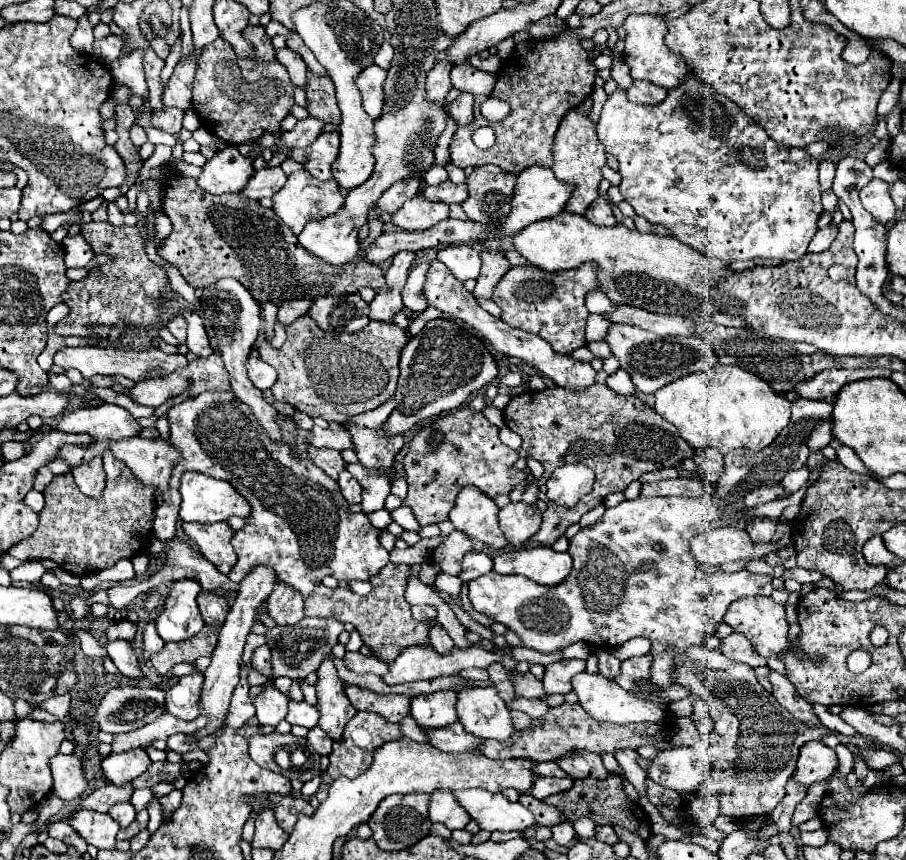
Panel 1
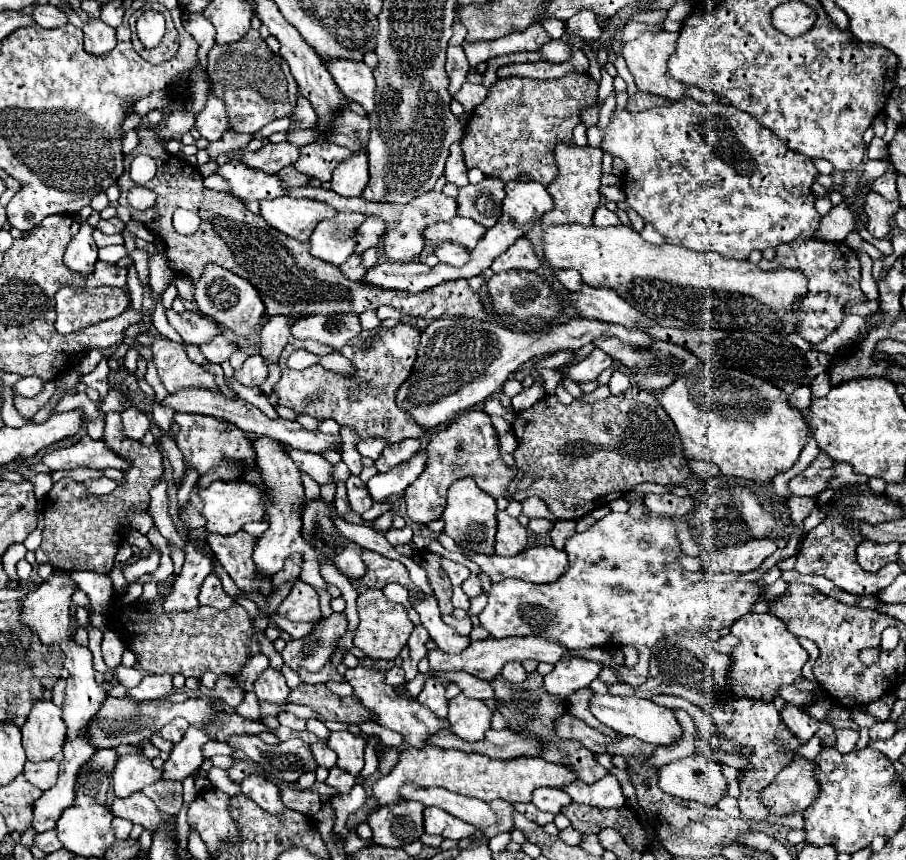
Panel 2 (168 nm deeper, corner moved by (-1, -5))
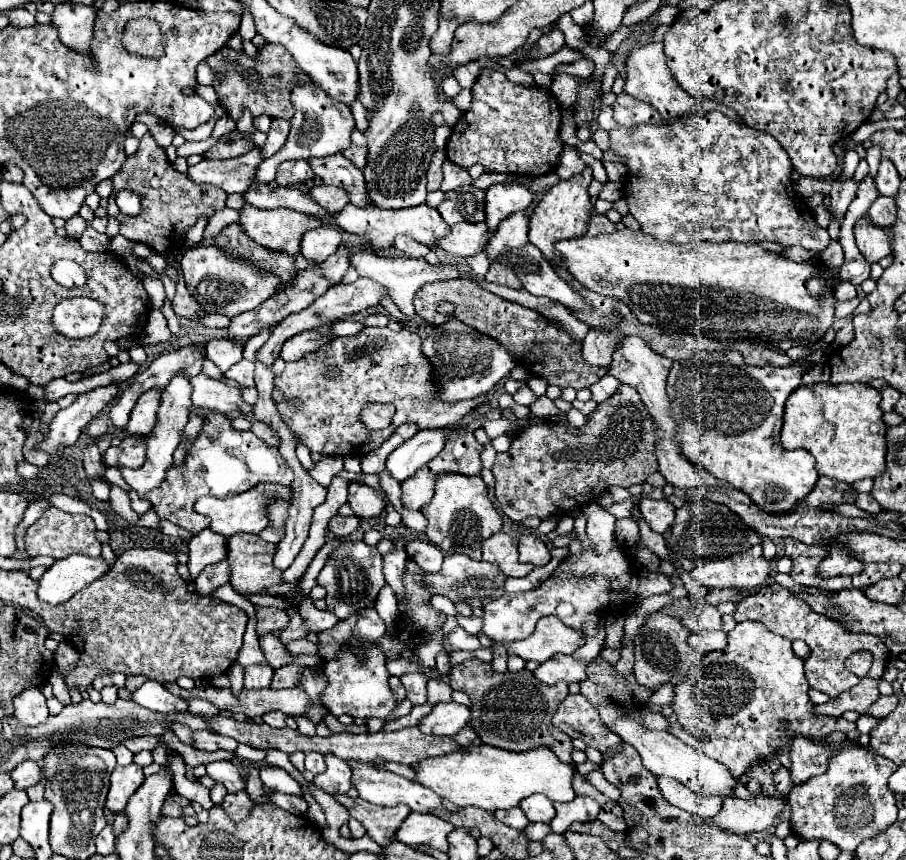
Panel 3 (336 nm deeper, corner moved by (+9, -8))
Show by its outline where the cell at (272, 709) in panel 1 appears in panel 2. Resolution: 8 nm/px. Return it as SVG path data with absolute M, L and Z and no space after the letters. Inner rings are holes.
M268 667L256 681L254 681L254 693L258 695L258 699L274 703L274 705L286 705L288 699L288 685L286 679L280 671Z

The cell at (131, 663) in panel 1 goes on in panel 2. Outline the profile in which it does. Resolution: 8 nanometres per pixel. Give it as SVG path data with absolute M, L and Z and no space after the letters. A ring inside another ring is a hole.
M148 675L142 679L142 683L128 691L132 699L146 701L146 699L162 699L168 697L174 691L172 675Z

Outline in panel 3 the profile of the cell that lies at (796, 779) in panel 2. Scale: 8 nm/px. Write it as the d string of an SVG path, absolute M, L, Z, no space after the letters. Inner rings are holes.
M764 790L750 800L724 798L720 814L710 818L716 826L734 834L752 834L770 830L786 806L786 796L770 796Z

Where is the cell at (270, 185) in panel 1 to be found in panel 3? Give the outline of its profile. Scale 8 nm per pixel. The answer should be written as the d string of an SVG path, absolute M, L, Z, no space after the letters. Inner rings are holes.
M288 160L276 168L276 182L278 186L292 186L304 184L306 180L314 178L306 160Z

